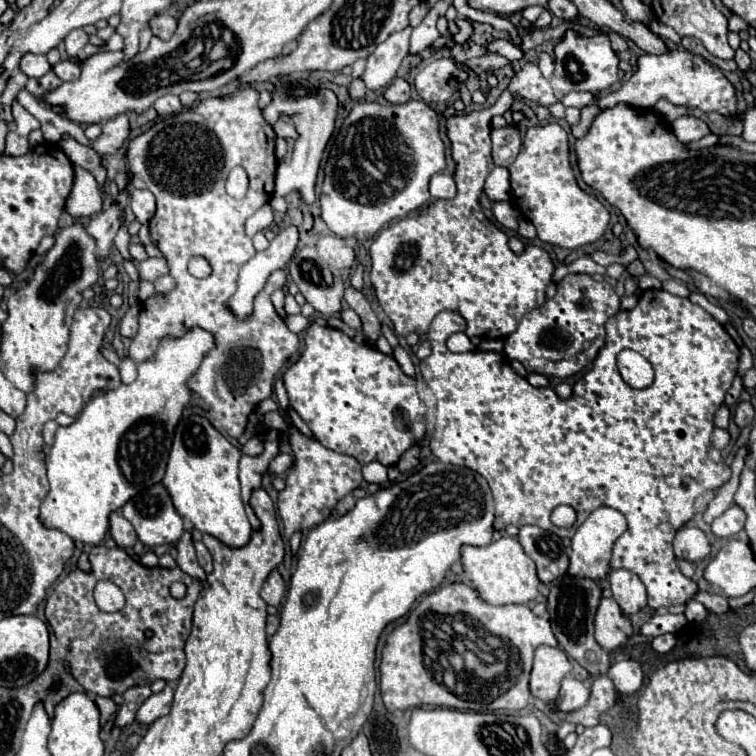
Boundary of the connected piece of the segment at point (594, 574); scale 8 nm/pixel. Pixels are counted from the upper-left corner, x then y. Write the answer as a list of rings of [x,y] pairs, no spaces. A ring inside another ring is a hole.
[[[600,507],[588,515],[588,519],[576,529],[572,537],[572,555],[570,555],[570,575],[576,577],[590,577],[590,579],[604,579],[610,571],[610,555],[614,541],[626,531],[626,519],[620,511],[612,507]]]

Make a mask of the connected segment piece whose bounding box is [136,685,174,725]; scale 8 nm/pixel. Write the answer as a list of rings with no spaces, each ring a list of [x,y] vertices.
[[[168,685],[162,693],[150,695],[144,701],[144,705],[136,711],[136,721],[142,725],[150,725],[150,723],[154,723],[154,719],[160,719],[162,715],[166,715],[166,711],[170,711],[172,697],[174,697],[174,691]]]

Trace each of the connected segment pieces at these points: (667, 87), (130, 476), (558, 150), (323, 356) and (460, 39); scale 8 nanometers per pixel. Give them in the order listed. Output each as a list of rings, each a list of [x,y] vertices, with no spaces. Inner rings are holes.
[[[672,49],[662,55],[644,53],[636,61],[636,71],[632,77],[618,89],[598,99],[600,109],[614,107],[618,103],[626,103],[636,109],[650,109],[650,103],[658,99],[666,99],[674,105],[682,105],[688,109],[702,109],[704,113],[716,111],[724,117],[736,117],[736,89],[724,77],[724,73],[704,61],[702,57],[686,51],[686,49]]]
[[[190,327],[182,337],[168,335],[150,359],[138,363],[138,377],[134,383],[94,395],[72,425],[56,431],[56,441],[46,459],[50,491],[40,505],[40,519],[46,527],[60,529],[74,541],[98,545],[106,537],[110,513],[120,509],[138,491],[162,481],[174,431],[192,395],[186,383],[210,349],[214,349],[214,335],[200,327]]]
[[[558,123],[528,129],[522,151],[508,171],[514,203],[520,213],[534,223],[538,237],[544,243],[578,249],[604,235],[610,223],[610,211],[594,195],[588,195],[578,187],[574,169],[570,167],[568,133]]]
[[[312,323],[304,333],[304,351],[300,359],[284,373],[282,381],[292,409],[312,429],[314,437],[336,453],[356,457],[362,465],[370,461],[378,461],[386,467],[396,465],[400,455],[424,437],[426,405],[420,401],[414,381],[402,373],[394,357],[380,353],[376,347],[358,345],[340,329]]]
[[[456,19],[456,25],[458,25],[458,33],[452,35],[452,39],[454,43],[464,43],[472,35],[472,23],[464,19]]]

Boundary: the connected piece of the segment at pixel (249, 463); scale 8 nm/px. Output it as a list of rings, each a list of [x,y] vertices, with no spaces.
[[[277,441],[265,443],[263,452],[258,456],[242,455],[240,459],[240,483],[242,483],[242,501],[246,503],[246,513],[248,519],[252,523],[252,527],[258,531],[260,529],[260,521],[254,515],[252,507],[250,507],[250,497],[252,491],[260,487],[262,483],[262,473],[269,467],[270,461],[279,453],[279,444]]]

